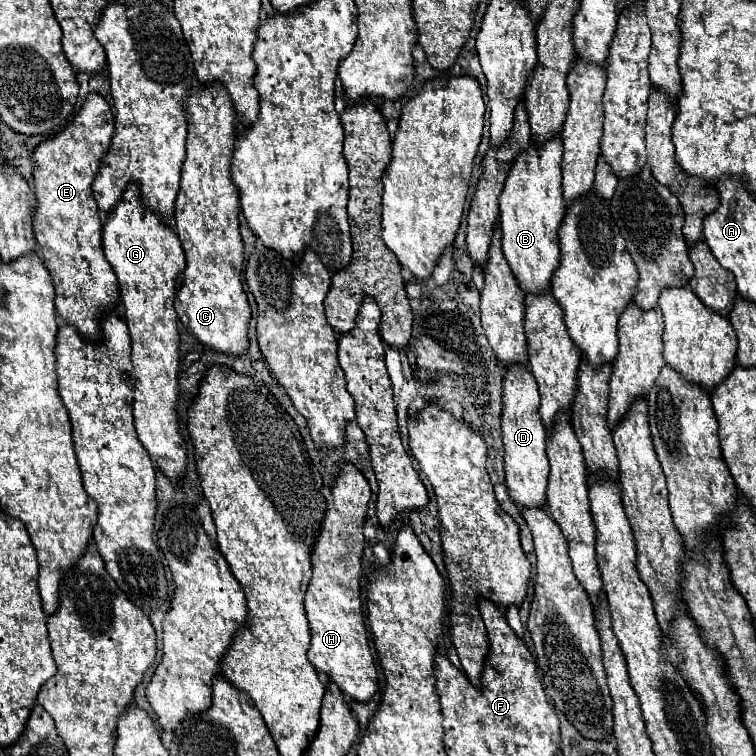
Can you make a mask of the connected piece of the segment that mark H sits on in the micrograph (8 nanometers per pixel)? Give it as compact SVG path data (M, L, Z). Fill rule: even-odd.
M343 463L331 489L333 505L327 507L317 543L311 551L313 577L305 593L305 613L311 627L307 657L313 667L335 681L341 691L361 703L377 691L377 669L369 647L369 635L361 613L361 555L365 549L363 521L371 487L353 463Z

